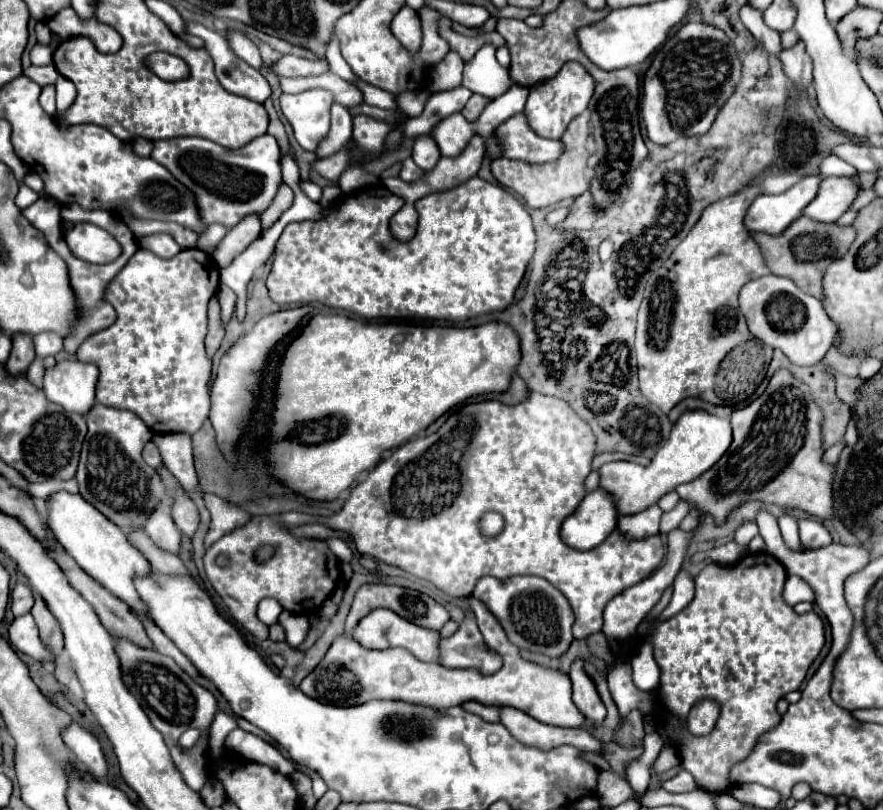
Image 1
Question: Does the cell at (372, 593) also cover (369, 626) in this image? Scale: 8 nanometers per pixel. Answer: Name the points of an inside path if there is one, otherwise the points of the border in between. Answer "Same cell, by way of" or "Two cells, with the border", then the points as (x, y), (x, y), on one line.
Two cells, with the border (349, 636), (357, 627), (357, 624), (369, 612), (373, 612), (377, 608), (392, 610), (401, 618), (417, 624), (417, 626), (440, 631)

